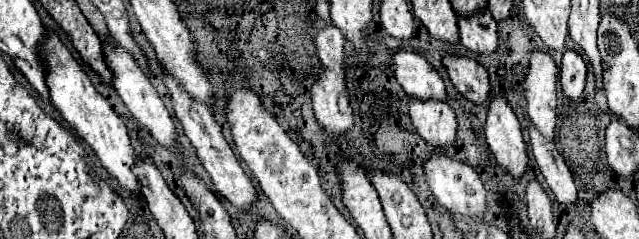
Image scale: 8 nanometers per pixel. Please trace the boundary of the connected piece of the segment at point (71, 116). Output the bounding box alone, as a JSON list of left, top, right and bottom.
[41,33,145,203]

